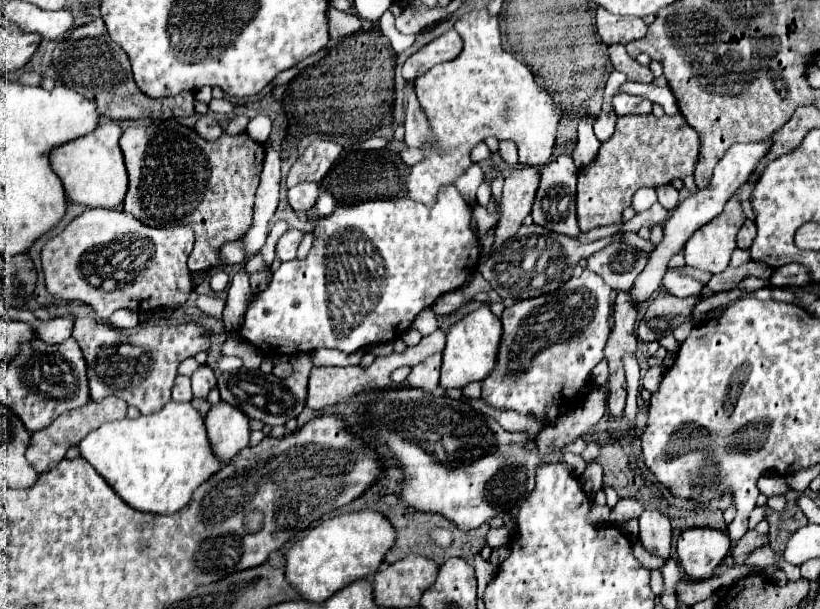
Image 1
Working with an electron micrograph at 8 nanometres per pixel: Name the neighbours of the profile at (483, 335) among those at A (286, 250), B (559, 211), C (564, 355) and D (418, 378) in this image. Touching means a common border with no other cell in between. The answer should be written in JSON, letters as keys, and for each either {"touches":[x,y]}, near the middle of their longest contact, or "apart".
{"A":"apart","B":"apart","C":{"touches":[497,350]},"D":{"touches":[439,373]}}

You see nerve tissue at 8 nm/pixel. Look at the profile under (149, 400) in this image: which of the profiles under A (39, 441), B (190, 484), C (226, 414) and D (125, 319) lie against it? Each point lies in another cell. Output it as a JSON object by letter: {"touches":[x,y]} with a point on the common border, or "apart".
{"A":{"touches":[110,396]},"B":{"touches":[157,410]},"C":"apart","D":{"touches":[121,329]}}

